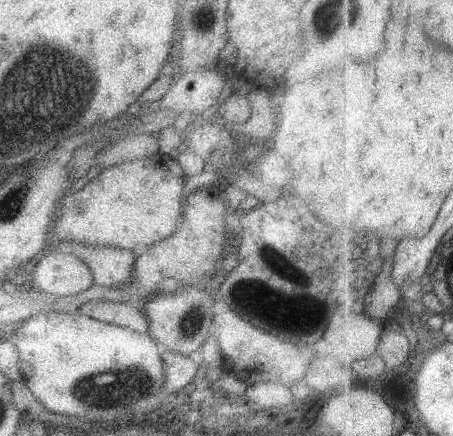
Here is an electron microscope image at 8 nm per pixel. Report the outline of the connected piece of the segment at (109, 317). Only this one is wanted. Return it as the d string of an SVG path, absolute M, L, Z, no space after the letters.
M94 300L81 304L78 311L87 318L112 324L119 328L127 328L137 334L145 334L149 330L148 319L140 306Z

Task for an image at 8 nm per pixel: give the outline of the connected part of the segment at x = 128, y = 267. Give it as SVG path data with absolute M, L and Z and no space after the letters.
M56 242L53 247L79 258L92 272L95 285L115 288L133 278L136 251L111 246L85 246L81 242Z

